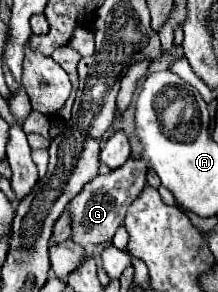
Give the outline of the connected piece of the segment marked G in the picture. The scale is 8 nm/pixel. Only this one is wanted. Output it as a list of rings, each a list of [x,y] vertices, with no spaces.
[[[130,156],[122,168],[110,170],[108,174],[98,174],[94,182],[88,182],[82,188],[82,192],[68,204],[72,242],[86,248],[110,242],[118,226],[124,222],[128,206],[134,202],[134,198],[138,198],[138,194],[146,186],[146,172],[148,172],[148,162],[142,156],[138,158]]]

